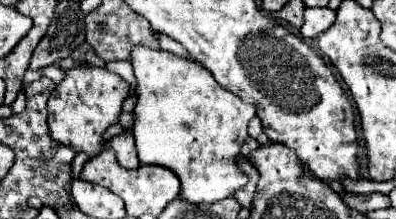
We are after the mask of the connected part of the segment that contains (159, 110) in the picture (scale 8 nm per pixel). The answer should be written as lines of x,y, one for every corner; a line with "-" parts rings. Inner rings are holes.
134,47
130,63
136,75
136,87
132,93
136,97
132,111
132,135
136,139
140,163
174,169
182,183
182,197
190,203
214,203
230,197
236,189
246,185
246,175
236,167
236,157
240,155
240,141
248,137
248,121
256,115
254,105
244,103
238,95
220,87
212,73
208,73
194,59
186,59
162,49

